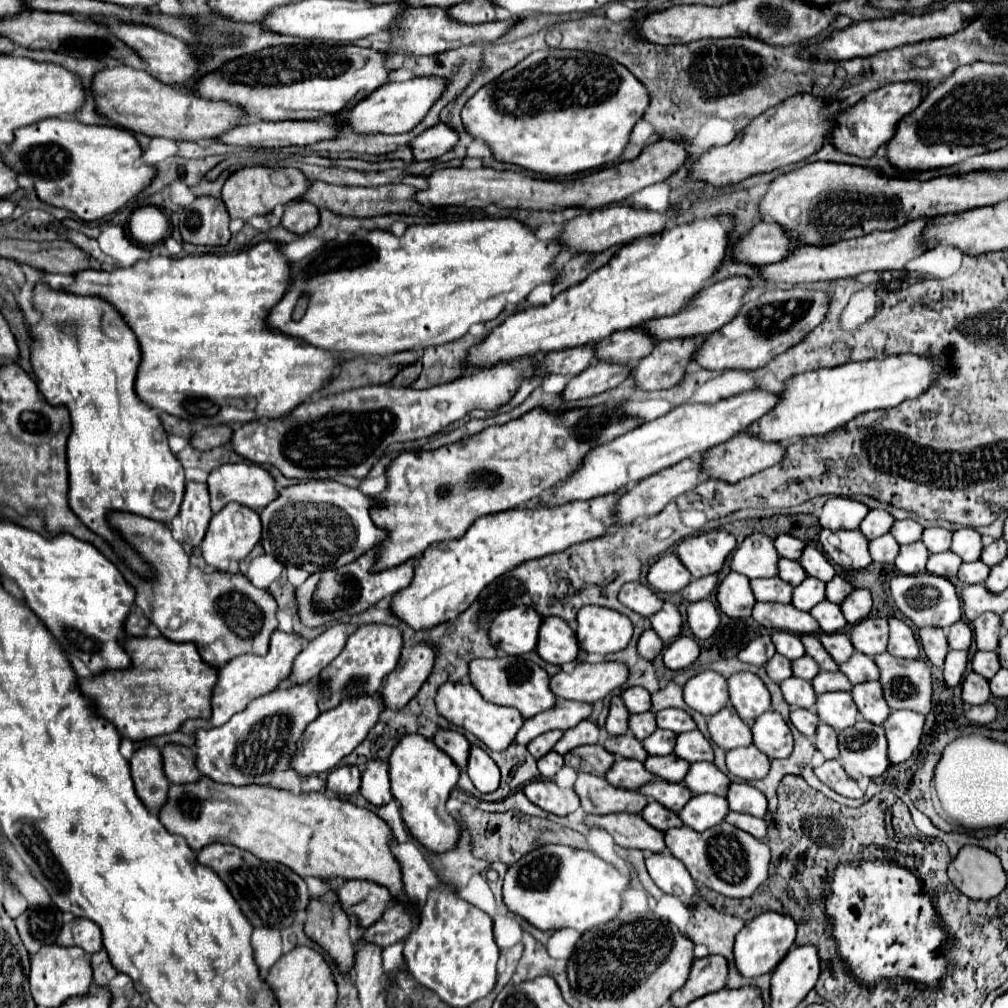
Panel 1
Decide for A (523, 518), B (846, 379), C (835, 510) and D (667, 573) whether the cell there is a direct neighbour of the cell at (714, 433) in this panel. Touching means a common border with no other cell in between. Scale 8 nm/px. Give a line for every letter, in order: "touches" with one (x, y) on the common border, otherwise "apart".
A: touches (576, 501)
B: touches (765, 413)
C: apart
D: apart

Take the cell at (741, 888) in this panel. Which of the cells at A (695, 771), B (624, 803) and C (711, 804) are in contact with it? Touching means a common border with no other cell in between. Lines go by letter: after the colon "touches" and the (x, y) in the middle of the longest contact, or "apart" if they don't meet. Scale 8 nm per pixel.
A: apart
B: apart
C: touches (702, 830)

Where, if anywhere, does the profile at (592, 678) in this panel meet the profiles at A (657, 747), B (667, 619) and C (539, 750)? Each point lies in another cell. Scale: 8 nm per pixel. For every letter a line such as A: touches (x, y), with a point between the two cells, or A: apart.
A: apart
B: apart
C: apart

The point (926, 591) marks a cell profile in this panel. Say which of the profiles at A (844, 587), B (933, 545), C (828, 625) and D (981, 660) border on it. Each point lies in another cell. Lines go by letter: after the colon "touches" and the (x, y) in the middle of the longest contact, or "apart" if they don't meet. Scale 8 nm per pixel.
A: apart
B: apart
C: apart
D: apart

